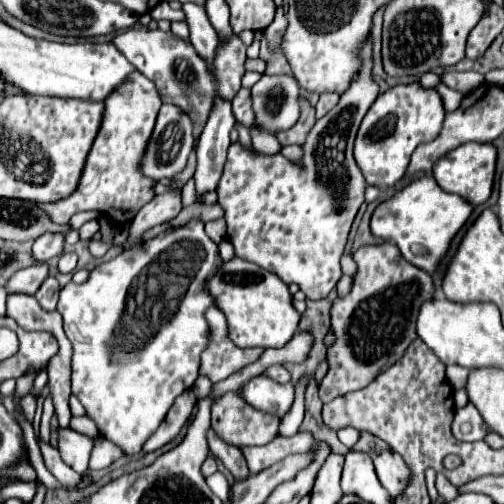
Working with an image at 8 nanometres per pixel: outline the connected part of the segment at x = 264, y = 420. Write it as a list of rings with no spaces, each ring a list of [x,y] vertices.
[[[226,392],[212,402],[212,430],[228,444],[234,444],[234,446],[268,444],[278,436],[278,426],[280,426],[280,416],[272,416],[272,414],[254,410],[240,398],[240,394]]]

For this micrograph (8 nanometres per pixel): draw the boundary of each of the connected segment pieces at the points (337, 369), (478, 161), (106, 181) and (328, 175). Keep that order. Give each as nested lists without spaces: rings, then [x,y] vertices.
[[[394,244],[362,246],[352,258],[358,270],[350,294],[336,298],[330,308],[330,330],[336,338],[332,346],[328,346],[330,370],[320,384],[322,402],[366,388],[378,372],[388,370],[400,360],[416,338],[416,316],[422,302],[434,296],[430,274],[408,264]]]
[[[462,144],[460,148],[452,150],[448,156],[442,156],[434,164],[434,178],[438,186],[446,192],[462,196],[466,202],[472,206],[482,204],[490,198],[492,194],[492,184],[494,184],[494,170],[496,170],[496,148],[492,144]]]
[[[134,72],[132,80],[120,84],[120,88],[116,88],[116,92],[112,92],[112,96],[108,96],[108,100],[104,102],[100,132],[92,142],[92,152],[88,152],[88,160],[84,162],[84,172],[80,176],[76,192],[58,202],[38,204],[38,208],[44,210],[56,224],[68,224],[74,212],[84,210],[96,210],[100,214],[106,214],[116,220],[116,224],[130,222],[136,212],[154,198],[152,188],[156,182],[140,174],[138,158],[148,144],[160,106],[162,100],[156,92],[156,86],[140,72]]]
[[[370,40],[362,46],[362,70],[348,88],[340,96],[340,102],[328,116],[320,118],[312,132],[306,138],[304,144],[304,158],[302,164],[294,164],[286,160],[282,154],[276,156],[264,156],[258,152],[248,152],[240,146],[240,142],[234,142],[228,148],[228,162],[224,166],[224,174],[218,184],[218,202],[226,212],[228,222],[228,240],[234,246],[234,254],[242,260],[254,262],[260,268],[276,274],[286,284],[298,284],[300,290],[310,300],[322,300],[328,296],[328,292],[336,286],[340,280],[340,256],[346,246],[346,238],[350,232],[350,226],[354,222],[354,216],[364,202],[364,188],[366,180],[362,172],[356,168],[352,146],[358,132],[358,126],[368,112],[368,108],[374,104],[378,96],[378,84],[372,80],[372,54],[370,54]]]

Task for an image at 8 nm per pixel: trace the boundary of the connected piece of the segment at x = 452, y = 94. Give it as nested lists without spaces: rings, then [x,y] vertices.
[[[438,84],[438,86],[434,86],[434,90],[440,94],[440,98],[442,98],[442,104],[444,104],[446,112],[452,112],[452,110],[456,110],[456,106],[462,102],[462,94],[458,94],[456,90],[452,90],[452,88],[444,86],[444,84]]]

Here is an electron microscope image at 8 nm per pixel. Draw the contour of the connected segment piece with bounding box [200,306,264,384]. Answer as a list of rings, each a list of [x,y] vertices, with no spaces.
[[[208,308],[204,314],[208,320],[208,346],[202,352],[200,360],[200,376],[208,376],[212,384],[226,380],[230,374],[238,372],[240,368],[256,362],[264,348],[238,348],[226,334],[224,314],[218,308]]]

